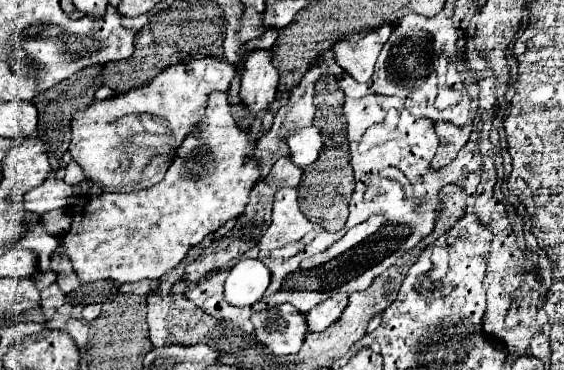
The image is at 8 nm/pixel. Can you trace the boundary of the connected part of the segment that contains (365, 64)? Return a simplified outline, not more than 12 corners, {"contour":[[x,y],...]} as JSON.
{"contour":[[383,25],[357,43],[335,43],[337,65],[367,83],[379,51],[391,35]]}

